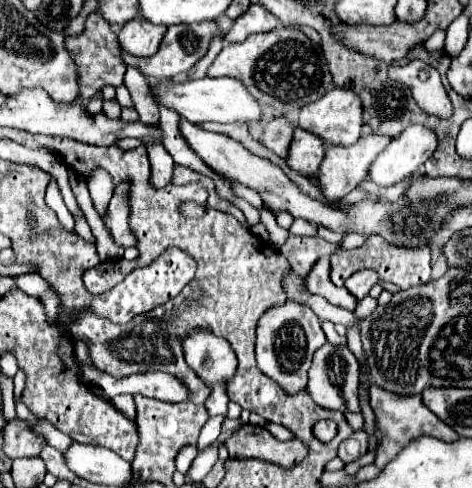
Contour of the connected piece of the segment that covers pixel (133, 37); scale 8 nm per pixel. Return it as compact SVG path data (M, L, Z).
M136 17L126 25L122 25L118 39L124 51L138 57L150 57L158 51L164 33L166 33L164 25L148 25L144 17Z

